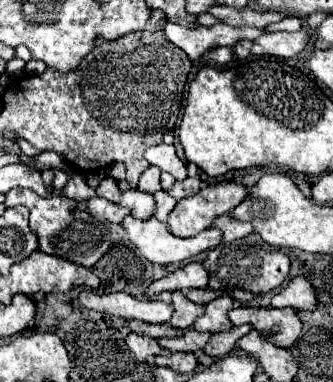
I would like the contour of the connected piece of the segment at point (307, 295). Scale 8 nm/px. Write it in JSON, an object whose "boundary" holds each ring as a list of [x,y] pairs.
{"boundary":[[[302,276],[292,278],[278,294],[272,296],[272,308],[292,308],[292,310],[314,310],[316,294],[310,282]]]}

